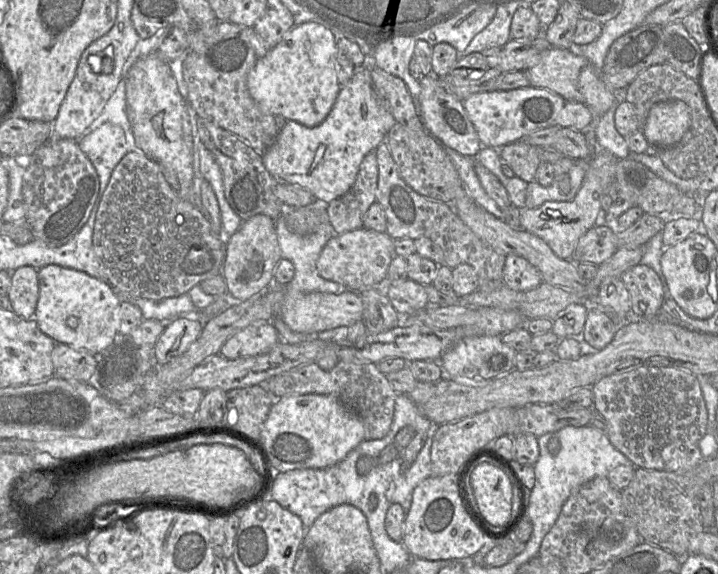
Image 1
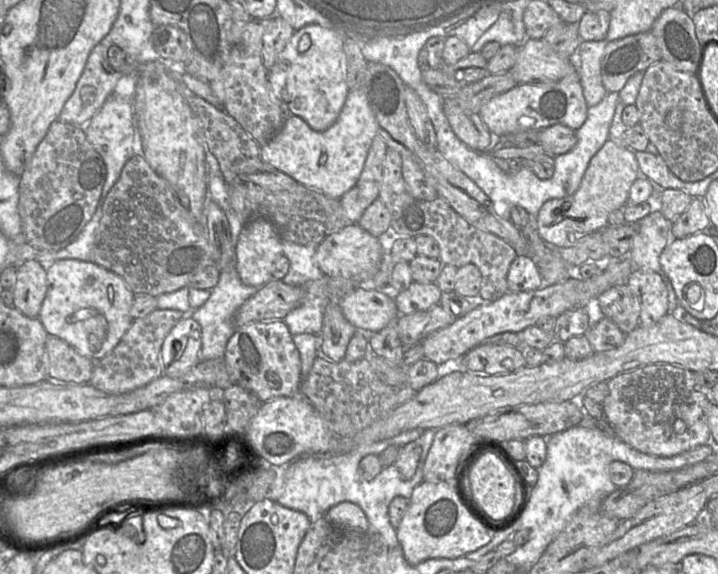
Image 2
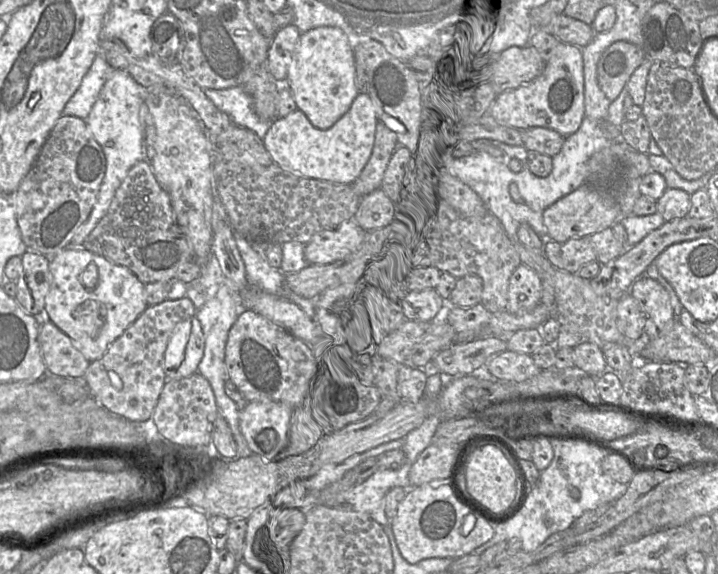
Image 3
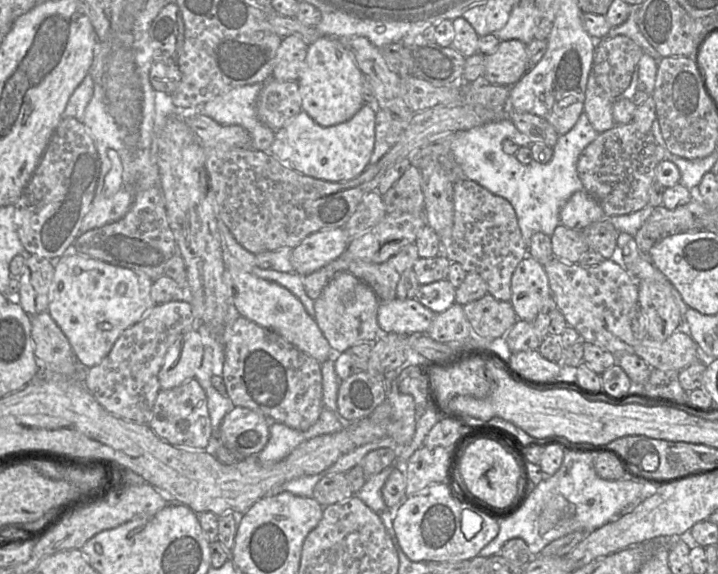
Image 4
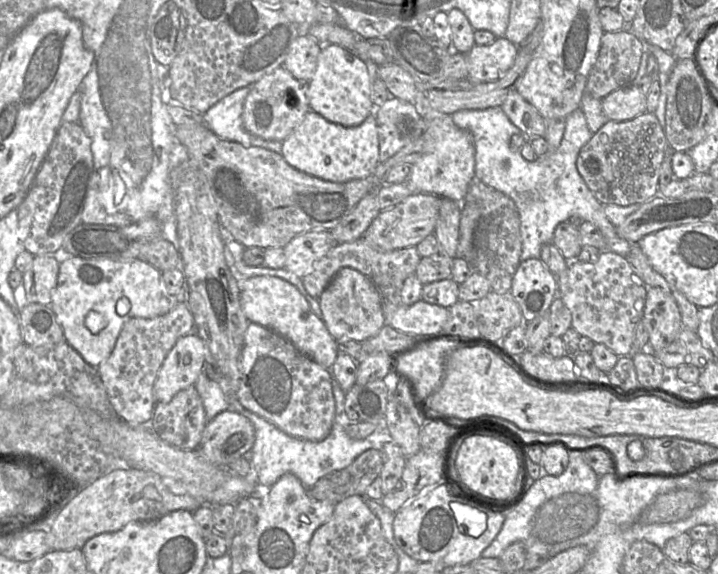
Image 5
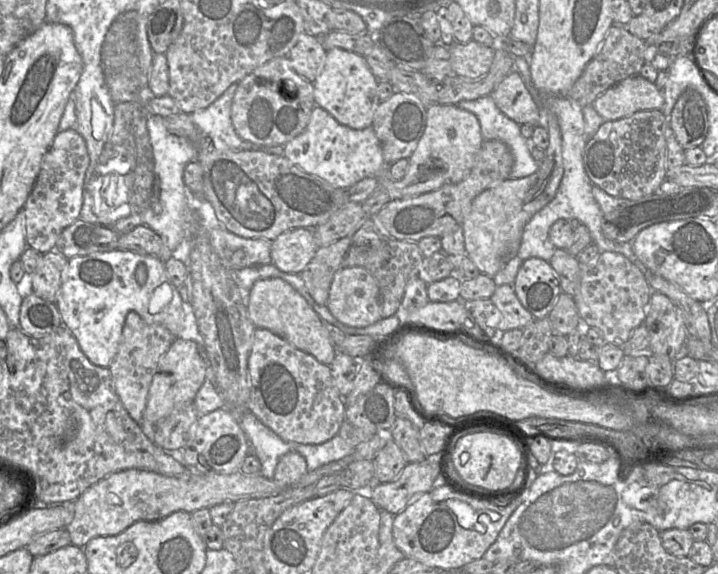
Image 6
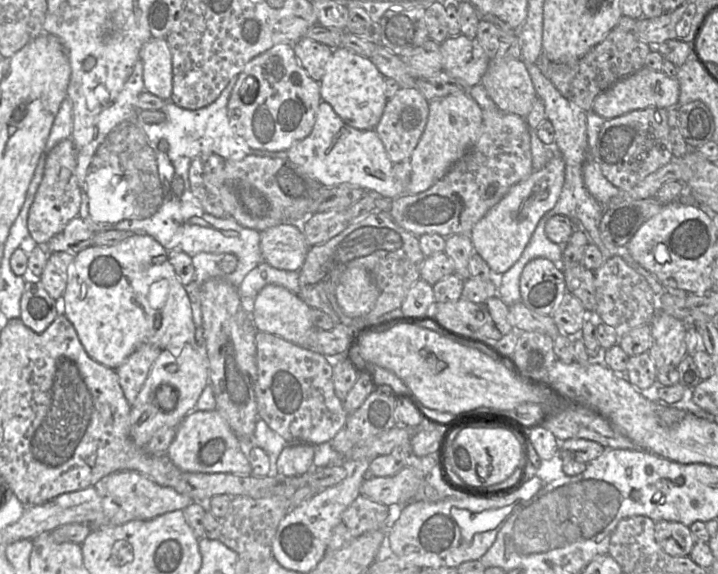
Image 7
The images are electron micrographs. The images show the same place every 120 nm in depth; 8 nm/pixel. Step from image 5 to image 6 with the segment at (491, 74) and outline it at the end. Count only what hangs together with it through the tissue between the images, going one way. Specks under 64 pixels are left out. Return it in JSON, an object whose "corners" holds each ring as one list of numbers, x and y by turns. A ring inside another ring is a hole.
{"corners":[[475,40,467,43,455,42,451,46,452,73,469,79,486,75,494,60,496,48]]}

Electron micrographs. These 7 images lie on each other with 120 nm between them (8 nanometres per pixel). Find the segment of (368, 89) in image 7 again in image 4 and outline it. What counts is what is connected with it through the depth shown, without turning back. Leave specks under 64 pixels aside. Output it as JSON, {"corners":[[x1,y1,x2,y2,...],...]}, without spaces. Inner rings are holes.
{"corners":[[320,37,309,44,304,67,298,79,302,111,316,123,328,127,351,119,364,105,363,74,352,54,335,37]]}

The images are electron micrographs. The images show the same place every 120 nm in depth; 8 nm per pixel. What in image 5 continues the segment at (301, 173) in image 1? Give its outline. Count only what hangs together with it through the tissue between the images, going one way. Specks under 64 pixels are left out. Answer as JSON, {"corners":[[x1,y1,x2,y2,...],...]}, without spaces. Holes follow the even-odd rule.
{"corners":[[309,110,293,132,282,141,280,154,289,165,297,170,326,181,347,182,353,179,365,178,371,175,379,164,379,141,374,112,360,125,344,127,332,123,320,114]]}

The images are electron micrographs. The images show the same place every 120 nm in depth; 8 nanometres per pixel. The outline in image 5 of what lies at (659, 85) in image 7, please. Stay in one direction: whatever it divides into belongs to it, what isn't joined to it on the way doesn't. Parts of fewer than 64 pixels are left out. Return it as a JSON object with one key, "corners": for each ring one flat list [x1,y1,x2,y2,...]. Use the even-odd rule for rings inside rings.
{"corners":[[633,84,611,92,601,103,610,121,627,121,646,112,646,95]]}

